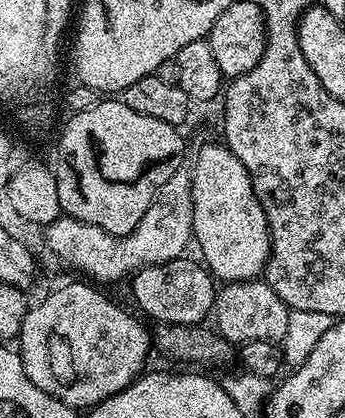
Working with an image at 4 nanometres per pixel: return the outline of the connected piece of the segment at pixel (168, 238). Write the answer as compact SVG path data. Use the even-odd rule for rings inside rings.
M181 168L162 184L158 197L152 201L150 208L146 208L146 216L138 220L138 228L128 234L111 234L94 224L86 224L77 218L61 216L50 223L43 231L44 246L48 254L60 266L68 270L77 270L77 275L97 283L116 282L119 278L127 279L129 276L142 269L143 266L166 264L175 258L185 257L187 246L193 245L192 225L194 224L194 202L192 200L192 172L191 169Z

